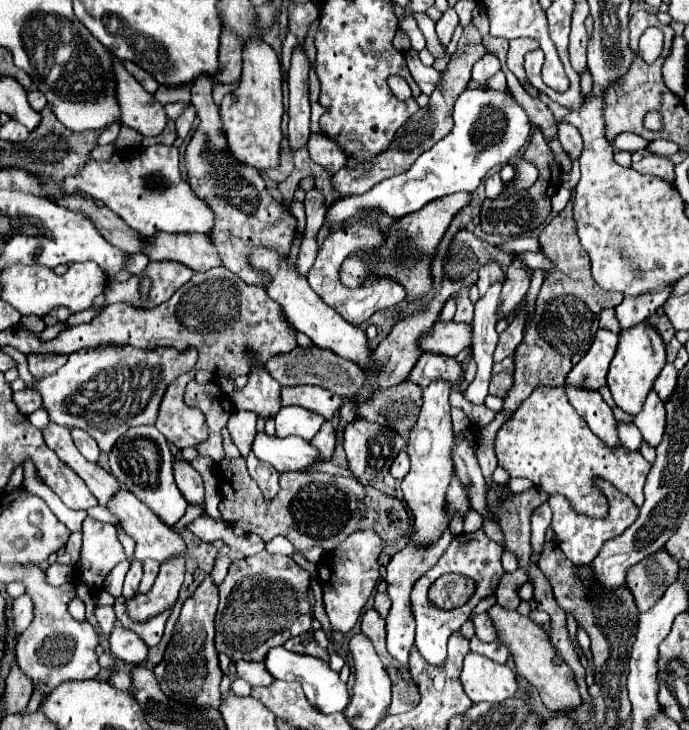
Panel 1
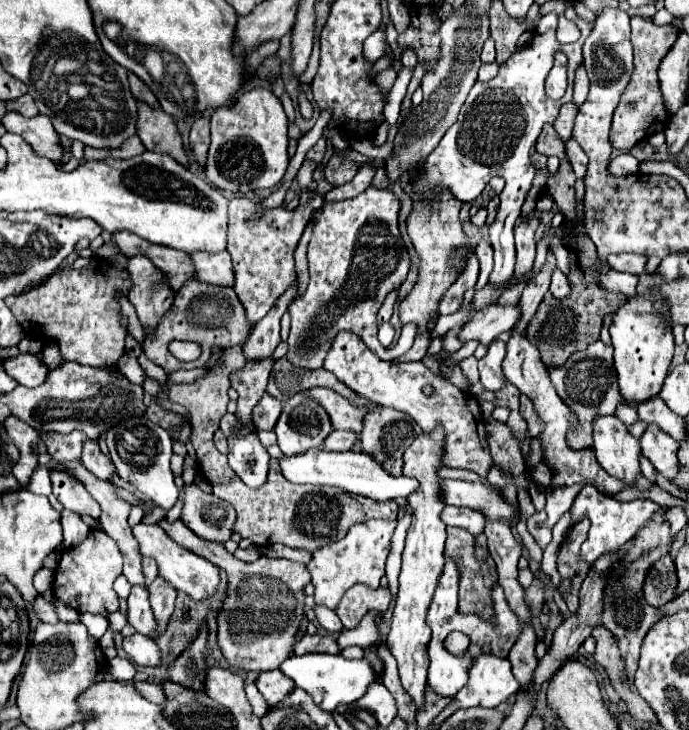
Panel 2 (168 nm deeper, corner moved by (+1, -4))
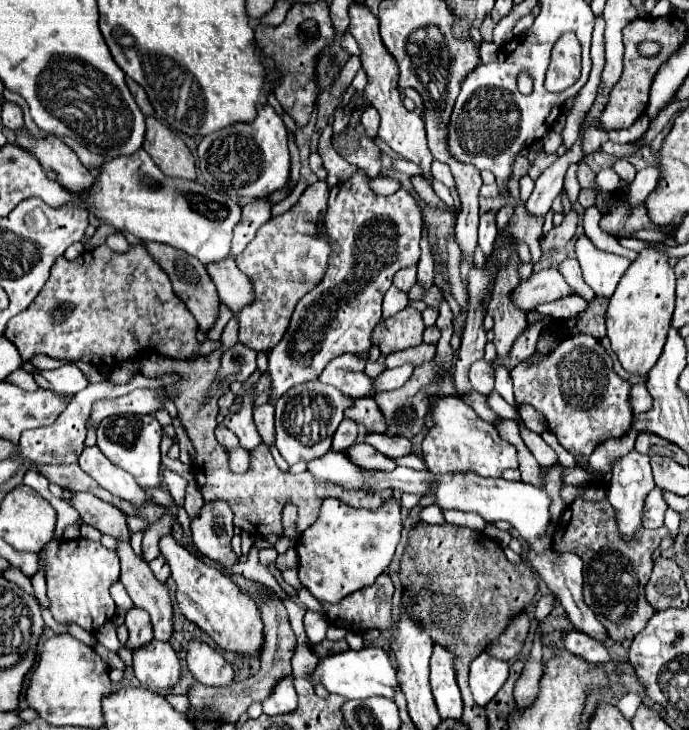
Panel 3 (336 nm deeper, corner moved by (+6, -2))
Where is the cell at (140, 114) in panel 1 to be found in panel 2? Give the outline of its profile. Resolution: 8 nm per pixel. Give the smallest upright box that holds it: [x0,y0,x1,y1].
[138,101,188,165]

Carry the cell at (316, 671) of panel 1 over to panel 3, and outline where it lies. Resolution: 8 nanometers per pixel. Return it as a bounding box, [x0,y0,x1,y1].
[311,645,399,699]

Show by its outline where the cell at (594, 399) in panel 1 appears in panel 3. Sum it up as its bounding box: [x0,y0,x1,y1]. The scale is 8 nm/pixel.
[607,449,655,541]

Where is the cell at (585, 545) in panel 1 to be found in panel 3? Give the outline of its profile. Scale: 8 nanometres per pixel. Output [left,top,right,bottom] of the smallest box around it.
[645,489,667,529]

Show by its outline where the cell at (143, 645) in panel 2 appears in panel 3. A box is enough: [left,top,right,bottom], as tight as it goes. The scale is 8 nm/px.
[133,641,181,691]

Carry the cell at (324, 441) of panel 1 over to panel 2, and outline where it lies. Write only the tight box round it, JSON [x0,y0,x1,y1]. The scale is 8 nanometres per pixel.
[324,431,356,451]

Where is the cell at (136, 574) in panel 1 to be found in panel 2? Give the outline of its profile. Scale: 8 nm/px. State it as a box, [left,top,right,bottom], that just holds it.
[128,585,156,635]

